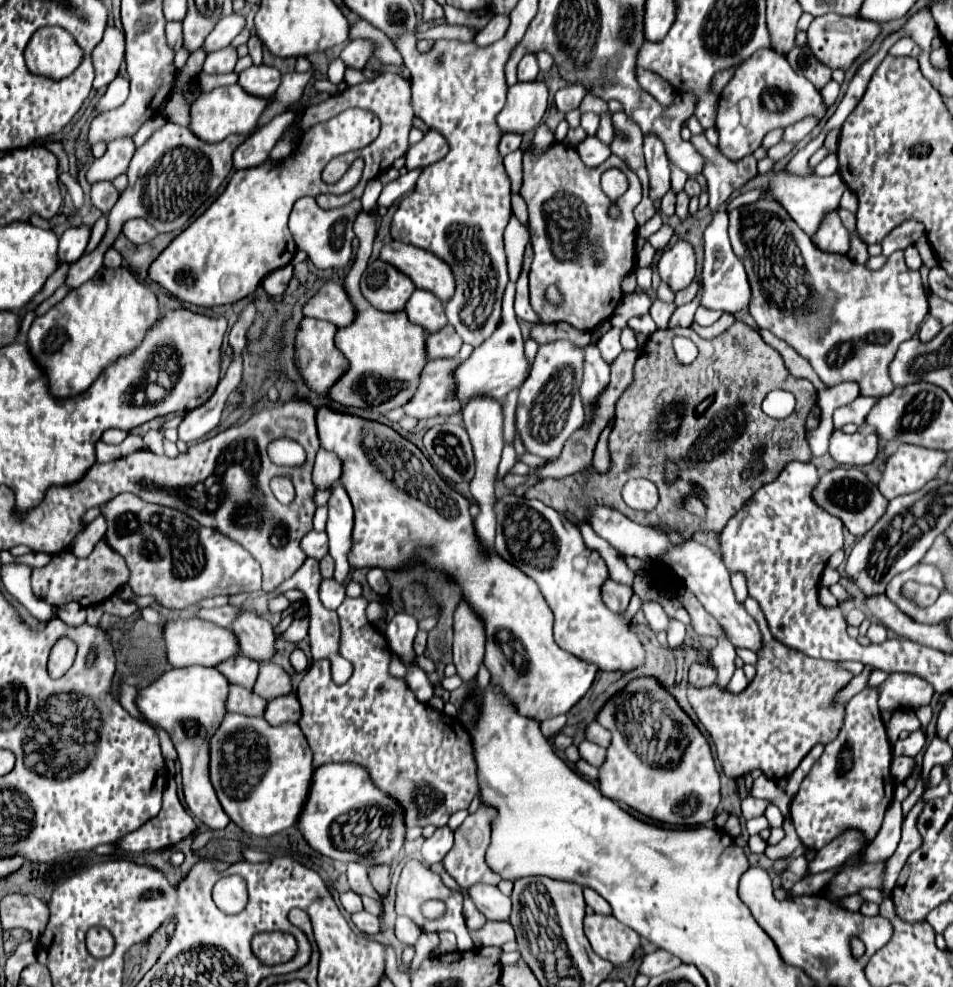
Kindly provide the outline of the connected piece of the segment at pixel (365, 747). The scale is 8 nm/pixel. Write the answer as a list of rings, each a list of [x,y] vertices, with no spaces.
[[[345,597],[337,609],[341,621],[339,651],[353,665],[353,675],[345,685],[335,685],[331,679],[331,663],[327,659],[313,661],[297,687],[297,699],[303,713],[299,727],[313,751],[313,767],[321,767],[325,763],[363,765],[371,781],[375,781],[381,791],[387,791],[387,797],[391,797],[403,809],[407,827],[445,827],[449,817],[461,809],[469,809],[473,797],[477,795],[477,765],[471,737],[459,719],[445,719],[439,711],[419,703],[405,681],[389,675],[391,653],[383,633],[365,617],[367,603],[369,601],[365,597]]]

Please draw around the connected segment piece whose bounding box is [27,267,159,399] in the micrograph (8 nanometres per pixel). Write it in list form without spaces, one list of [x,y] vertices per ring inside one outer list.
[[[101,267],[91,281],[71,289],[63,301],[35,319],[27,341],[35,361],[49,377],[51,393],[61,399],[75,397],[89,389],[111,361],[131,353],[157,319],[159,307],[153,291],[139,283],[127,267]]]

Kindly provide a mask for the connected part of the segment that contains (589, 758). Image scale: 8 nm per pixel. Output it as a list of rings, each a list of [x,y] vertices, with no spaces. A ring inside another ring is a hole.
[[[583,741],[583,743],[579,745],[579,753],[581,753],[581,757],[583,757],[587,763],[591,763],[591,765],[595,765],[595,767],[603,765],[603,759],[605,759],[605,749],[603,749],[603,747],[599,747],[599,745],[591,743],[591,741]]]

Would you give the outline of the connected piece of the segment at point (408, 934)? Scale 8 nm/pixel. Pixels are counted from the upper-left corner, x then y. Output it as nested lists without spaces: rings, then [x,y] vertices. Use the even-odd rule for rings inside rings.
[[[403,916],[397,917],[394,932],[397,939],[405,946],[414,946],[421,935],[421,930],[409,918]]]

